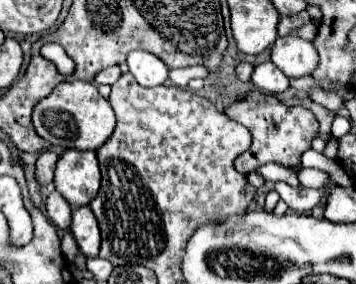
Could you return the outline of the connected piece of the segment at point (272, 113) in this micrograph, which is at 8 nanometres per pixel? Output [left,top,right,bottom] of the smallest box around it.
[225,90,319,174]

